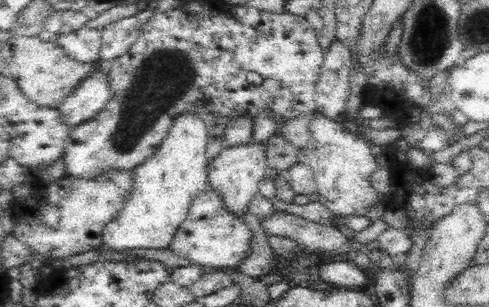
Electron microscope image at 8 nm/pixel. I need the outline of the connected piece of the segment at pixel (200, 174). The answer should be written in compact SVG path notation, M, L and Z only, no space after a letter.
M193 112L178 114L173 121L154 156L132 169L132 192L126 196L124 208L118 212L116 219L106 224L102 232L104 248L119 252L140 248L169 249L193 200L209 188L209 162L206 157L209 136L204 121Z

